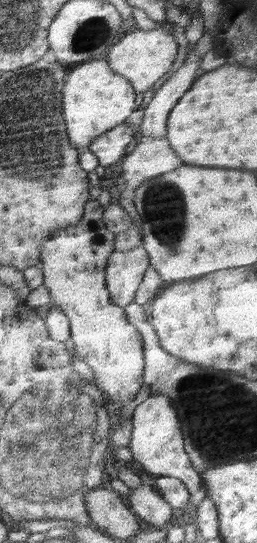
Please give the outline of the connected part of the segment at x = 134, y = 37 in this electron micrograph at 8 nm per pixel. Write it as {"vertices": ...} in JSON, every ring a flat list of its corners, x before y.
{"vertices":[[158,26,153,30,140,28,129,30,119,41,119,44,111,49,111,54,107,59,115,72,129,78,134,83,135,90,144,94,175,66,177,56,179,56,179,44,177,44,175,36,172,32,167,32]]}

